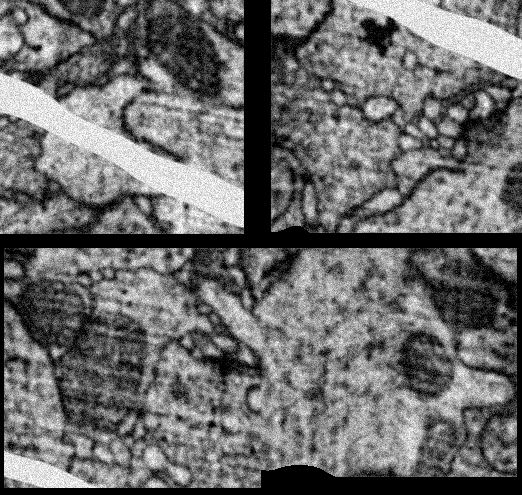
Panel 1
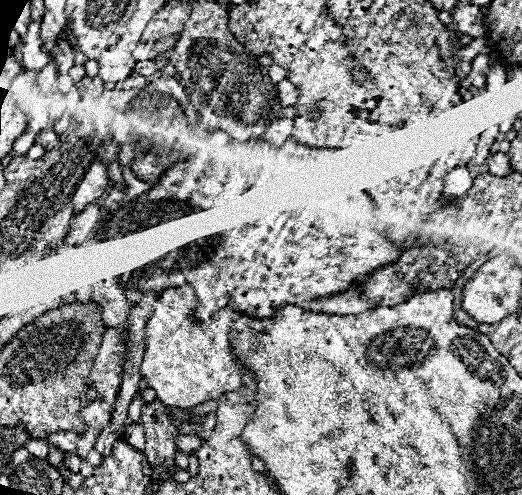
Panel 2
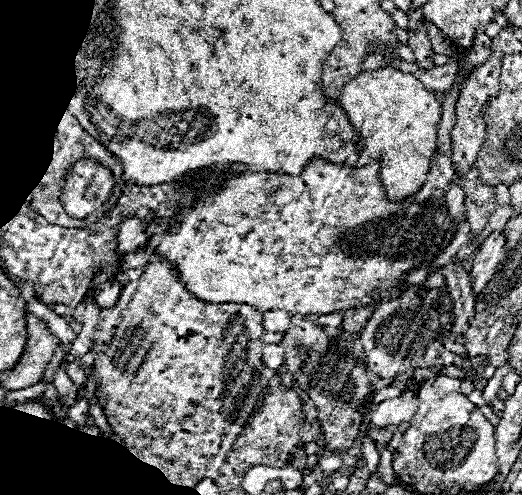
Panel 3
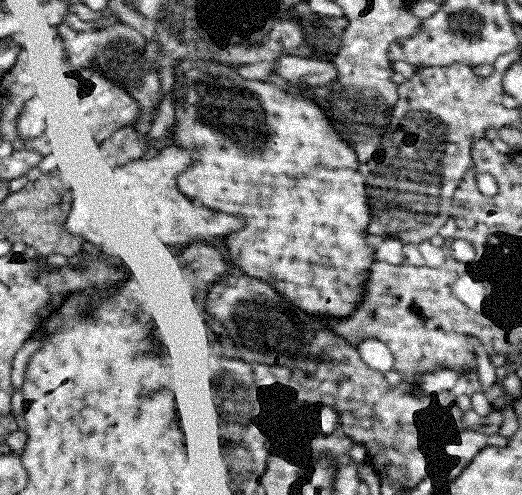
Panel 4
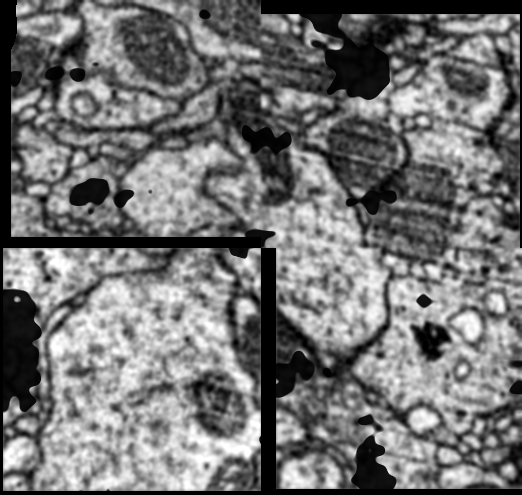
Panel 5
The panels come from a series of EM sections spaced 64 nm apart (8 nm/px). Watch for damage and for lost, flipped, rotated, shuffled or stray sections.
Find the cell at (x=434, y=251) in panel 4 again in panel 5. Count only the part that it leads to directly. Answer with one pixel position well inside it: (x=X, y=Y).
(x=434, y=267)

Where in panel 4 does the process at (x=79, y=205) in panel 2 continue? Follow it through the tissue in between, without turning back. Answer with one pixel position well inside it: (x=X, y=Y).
(x=309, y=72)

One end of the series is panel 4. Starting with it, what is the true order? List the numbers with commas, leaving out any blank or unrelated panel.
4, 1, 5, 2, 3

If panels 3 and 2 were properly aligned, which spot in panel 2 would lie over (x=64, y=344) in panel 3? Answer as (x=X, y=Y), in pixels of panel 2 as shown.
(x=504, y=139)

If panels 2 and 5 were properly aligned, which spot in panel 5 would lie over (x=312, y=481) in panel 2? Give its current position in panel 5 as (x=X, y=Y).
(x=75, y=347)

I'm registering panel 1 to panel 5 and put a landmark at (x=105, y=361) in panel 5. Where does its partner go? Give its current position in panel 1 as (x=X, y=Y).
(x=312, y=321)

